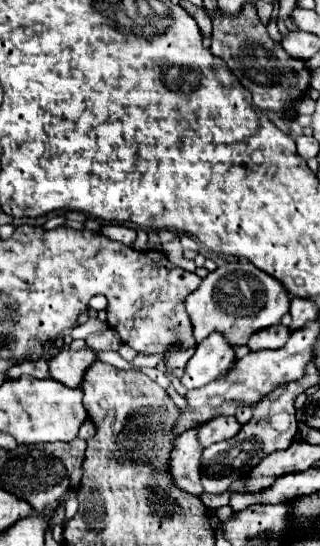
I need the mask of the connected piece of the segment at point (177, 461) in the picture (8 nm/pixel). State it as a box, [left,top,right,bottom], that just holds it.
[169,430,203,494]

